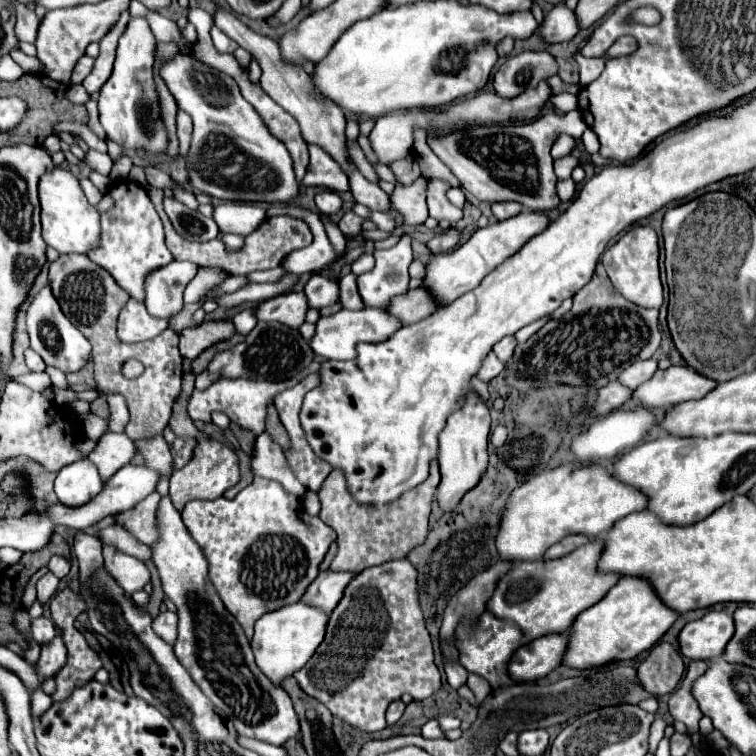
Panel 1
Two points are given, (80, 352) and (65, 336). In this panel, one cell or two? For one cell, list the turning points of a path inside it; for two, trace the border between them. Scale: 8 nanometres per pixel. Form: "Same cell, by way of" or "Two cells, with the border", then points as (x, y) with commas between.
Same cell, by way of (72, 345)

